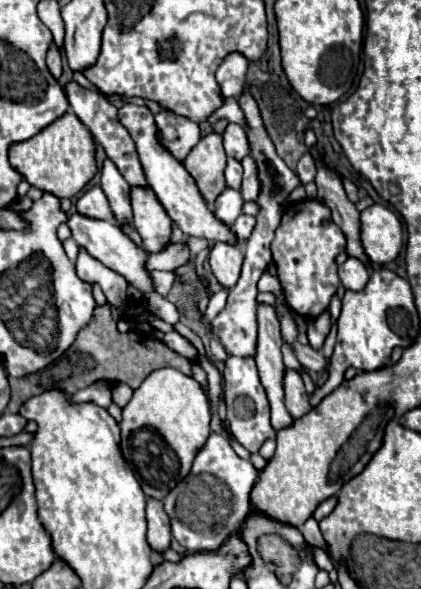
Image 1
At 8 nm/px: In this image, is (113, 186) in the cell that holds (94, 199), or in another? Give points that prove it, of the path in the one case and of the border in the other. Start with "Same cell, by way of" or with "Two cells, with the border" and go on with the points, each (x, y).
Two cells, with the border (101, 186), (101, 188), (104, 190), (104, 193), (106, 194), (106, 197), (108, 198), (112, 213), (114, 214), (115, 222)

